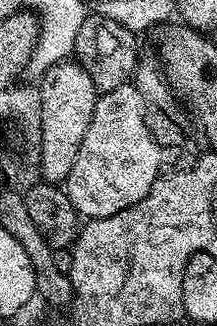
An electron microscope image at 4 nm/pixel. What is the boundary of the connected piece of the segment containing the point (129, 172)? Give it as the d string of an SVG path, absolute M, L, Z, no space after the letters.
M132 84L119 86L100 94L97 99L96 106L91 107L90 128L86 128L82 148L78 148L78 160L74 160L70 176L62 183L62 189L68 195L70 204L74 204L76 213L84 220L114 216L138 204L138 200L147 196L162 173L160 149L144 123L144 99L141 98L139 89Z

